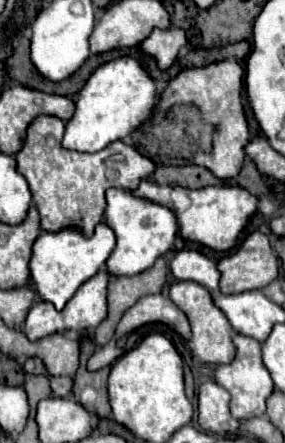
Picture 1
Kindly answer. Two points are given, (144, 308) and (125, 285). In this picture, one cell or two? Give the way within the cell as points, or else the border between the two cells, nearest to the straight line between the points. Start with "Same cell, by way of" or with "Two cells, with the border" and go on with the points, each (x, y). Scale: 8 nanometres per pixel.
Two cells, with the border (109, 346), (126, 310), (129, 310), (144, 296), (164, 293)

